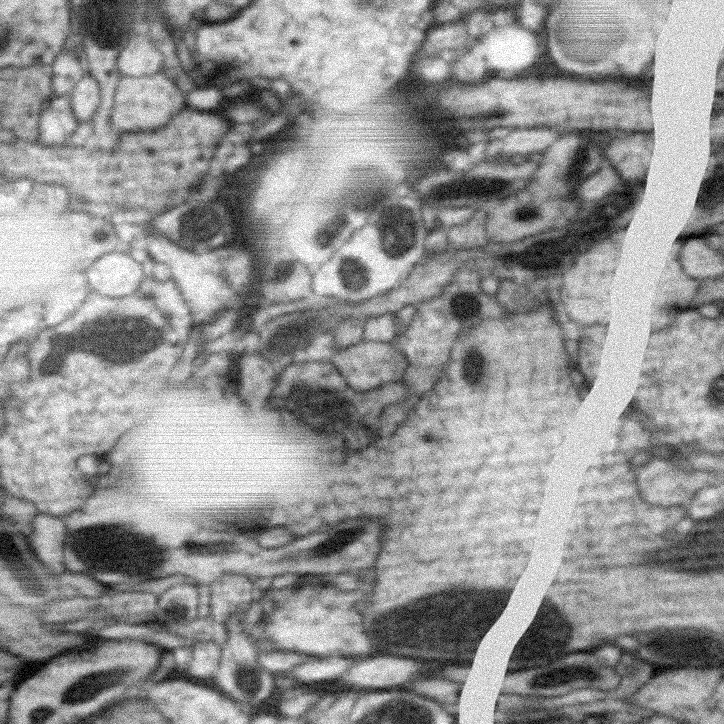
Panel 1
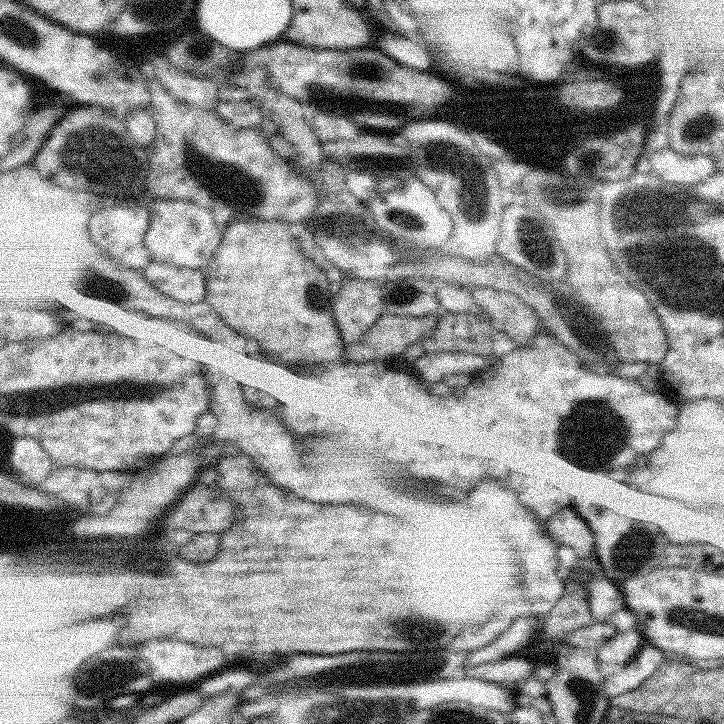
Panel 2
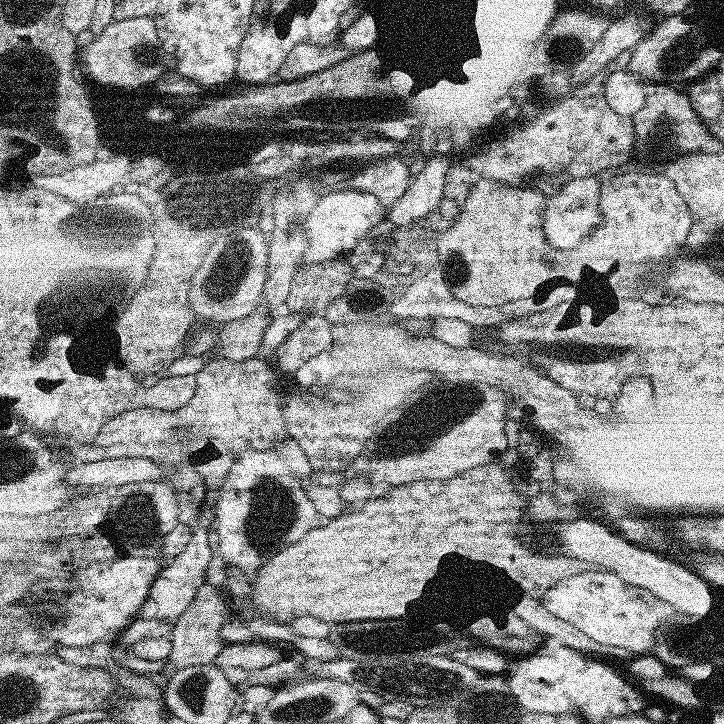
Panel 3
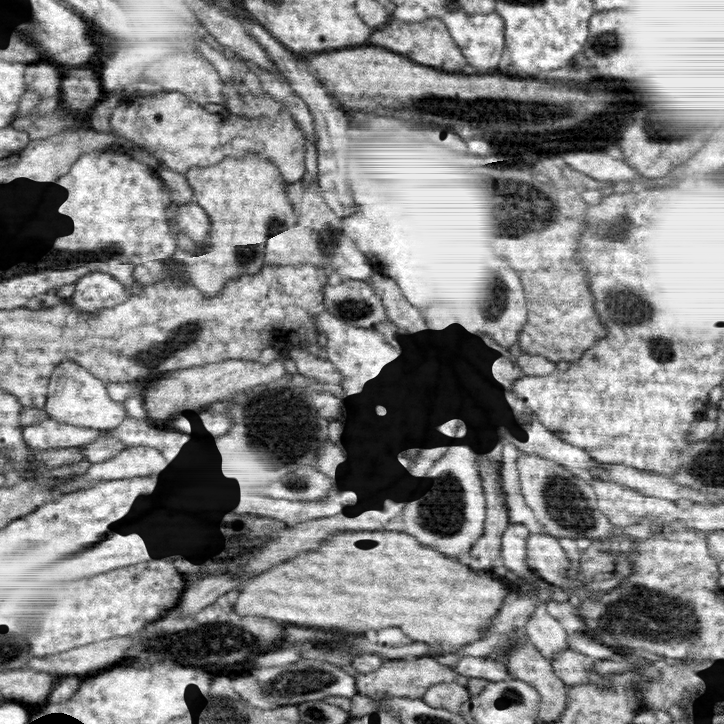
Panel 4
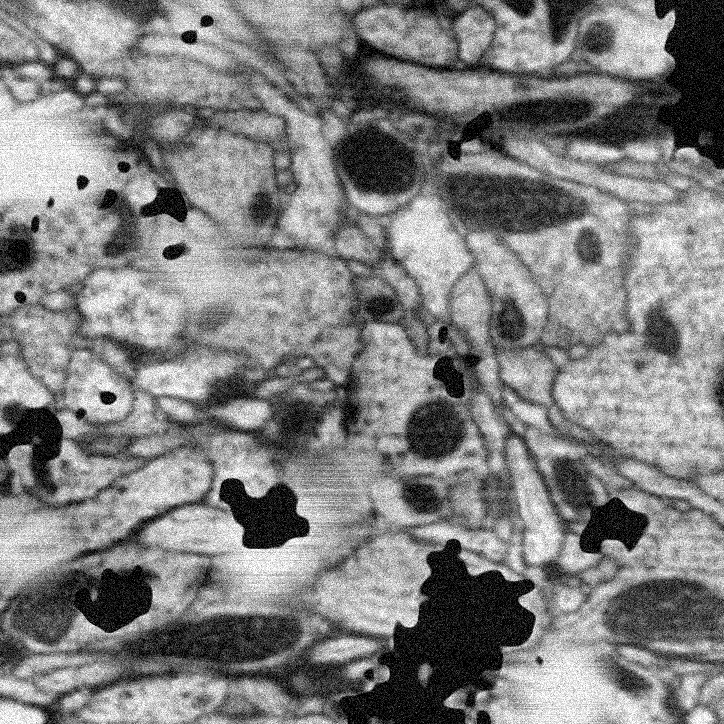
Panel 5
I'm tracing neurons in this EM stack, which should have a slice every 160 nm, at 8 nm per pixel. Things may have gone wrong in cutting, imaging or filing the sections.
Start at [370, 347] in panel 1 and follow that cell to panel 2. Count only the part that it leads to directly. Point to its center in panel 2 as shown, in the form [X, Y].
[387, 338]

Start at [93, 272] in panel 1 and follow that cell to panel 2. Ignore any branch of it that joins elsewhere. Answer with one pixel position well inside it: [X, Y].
[672, 168]

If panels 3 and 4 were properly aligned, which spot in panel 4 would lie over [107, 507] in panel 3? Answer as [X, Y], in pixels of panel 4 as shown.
[600, 511]

